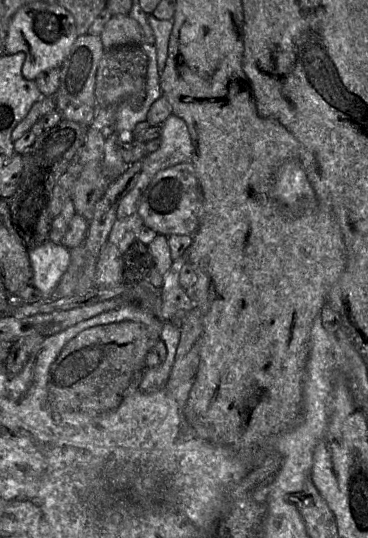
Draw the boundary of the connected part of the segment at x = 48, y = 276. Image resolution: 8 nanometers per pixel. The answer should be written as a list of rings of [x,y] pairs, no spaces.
[[[48,240],[28,250],[28,255],[33,270],[32,285],[44,298],[50,298],[70,265],[71,250]]]

